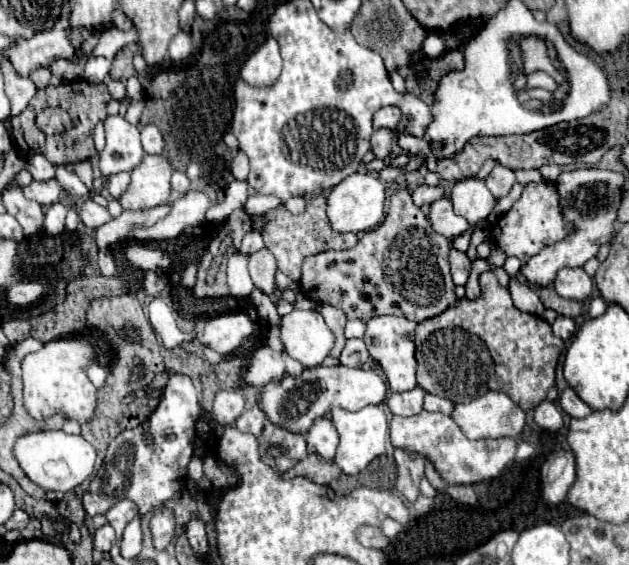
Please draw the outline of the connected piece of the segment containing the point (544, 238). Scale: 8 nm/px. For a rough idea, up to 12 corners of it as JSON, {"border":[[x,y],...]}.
{"border":[[528,183],[490,229],[526,263],[568,235],[554,183]]}

